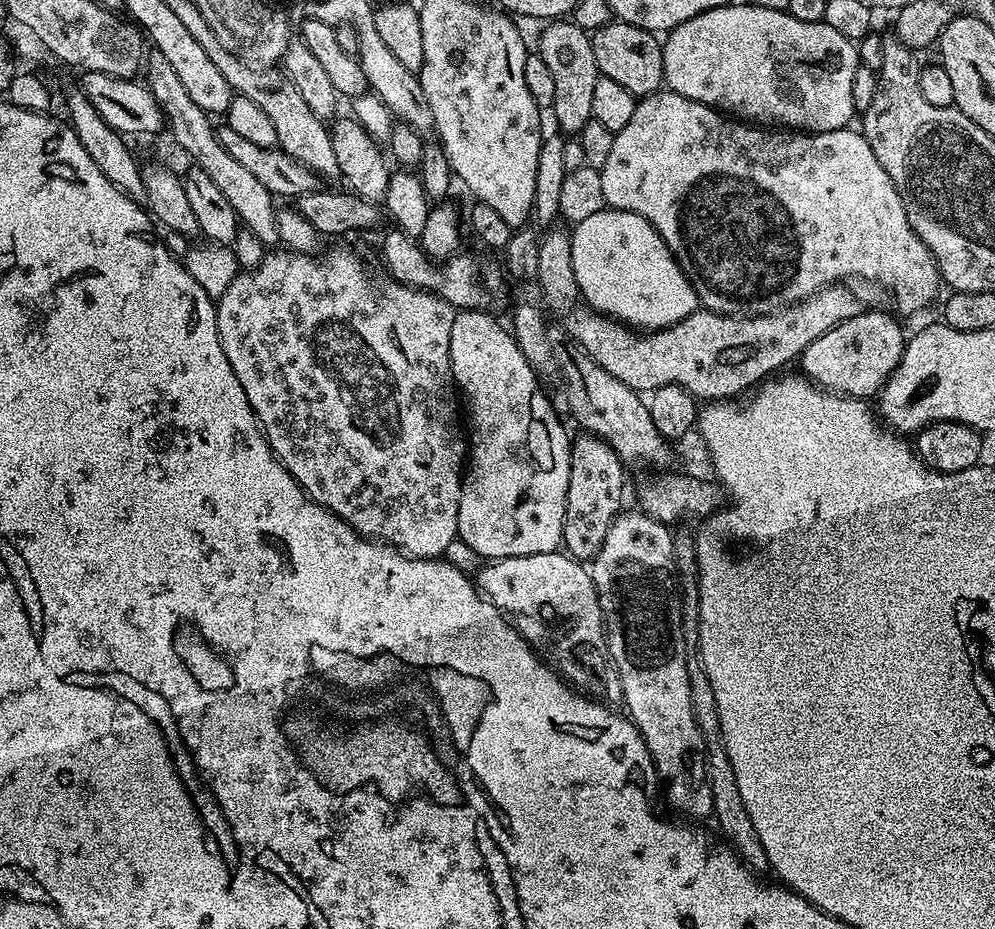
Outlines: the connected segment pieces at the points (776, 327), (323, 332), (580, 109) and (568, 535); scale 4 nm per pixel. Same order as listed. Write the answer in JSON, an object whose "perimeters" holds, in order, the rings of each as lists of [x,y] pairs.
{"perimeters":[[[[824,288],[777,316],[752,316],[749,320],[739,320],[736,316],[719,316],[716,312],[697,310],[677,324],[652,330],[649,336],[639,336],[636,333],[639,331],[591,307],[580,307],[573,307],[567,313],[569,334],[588,351],[585,353],[591,359],[641,394],[651,393],[664,384],[679,384],[681,380],[692,380],[696,388],[712,388],[712,392],[720,392],[720,388],[716,388],[716,352],[724,352],[724,348],[728,348],[728,356],[732,356],[732,352],[740,356],[740,348],[744,348],[744,356],[748,356],[748,340],[752,340],[756,348],[764,348],[764,344],[772,344],[772,348],[776,348],[776,344],[784,340],[784,348],[800,356],[814,338],[838,321],[856,316],[862,310],[861,305],[856,305],[856,296],[850,289]]],[[[332,248],[325,256],[307,251],[281,251],[269,251],[257,268],[240,270],[216,304],[216,329],[220,333],[224,353],[246,390],[272,451],[311,499],[348,521],[357,532],[399,546],[416,558],[443,557],[452,539],[455,541],[458,536],[458,502],[466,471],[466,436],[460,433],[462,404],[458,399],[450,358],[450,330],[454,330],[457,309],[435,292],[409,288],[387,275],[375,276],[364,265],[363,258],[348,248]]],[[[556,18],[541,28],[544,29],[540,32],[538,54],[554,74],[554,98],[550,111],[556,115],[555,127],[564,134],[578,134],[584,129],[586,122],[593,119],[594,86],[600,77],[592,36],[572,18]]],[[[580,434],[571,441],[572,465],[570,466],[570,486],[566,494],[566,514],[564,515],[564,535],[562,544],[575,559],[588,562],[600,551],[602,542],[610,530],[612,521],[620,515],[624,500],[625,461],[595,434]]]]}

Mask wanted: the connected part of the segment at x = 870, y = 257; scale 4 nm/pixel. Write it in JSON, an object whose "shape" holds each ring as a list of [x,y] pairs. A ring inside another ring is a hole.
{"shape":[[[657,90],[637,99],[634,115],[630,122],[626,122],[626,126],[622,126],[620,132],[615,133],[610,158],[606,158],[604,167],[599,171],[605,205],[639,212],[656,227],[677,257],[688,255],[689,262],[704,275],[705,282],[728,296],[756,296],[759,292],[772,292],[775,288],[782,287],[787,280],[794,279],[796,268],[817,268],[820,272],[829,268],[840,276],[865,276],[868,280],[877,280],[882,287],[889,288],[898,299],[905,300],[908,304],[928,304],[932,295],[942,288],[940,268],[924,238],[919,231],[914,230],[910,208],[904,205],[906,196],[901,185],[882,166],[863,131],[856,129],[855,132],[852,126],[815,134],[808,130],[788,131],[777,130],[772,126],[753,126],[717,110],[711,104],[691,100],[671,90]]]}

